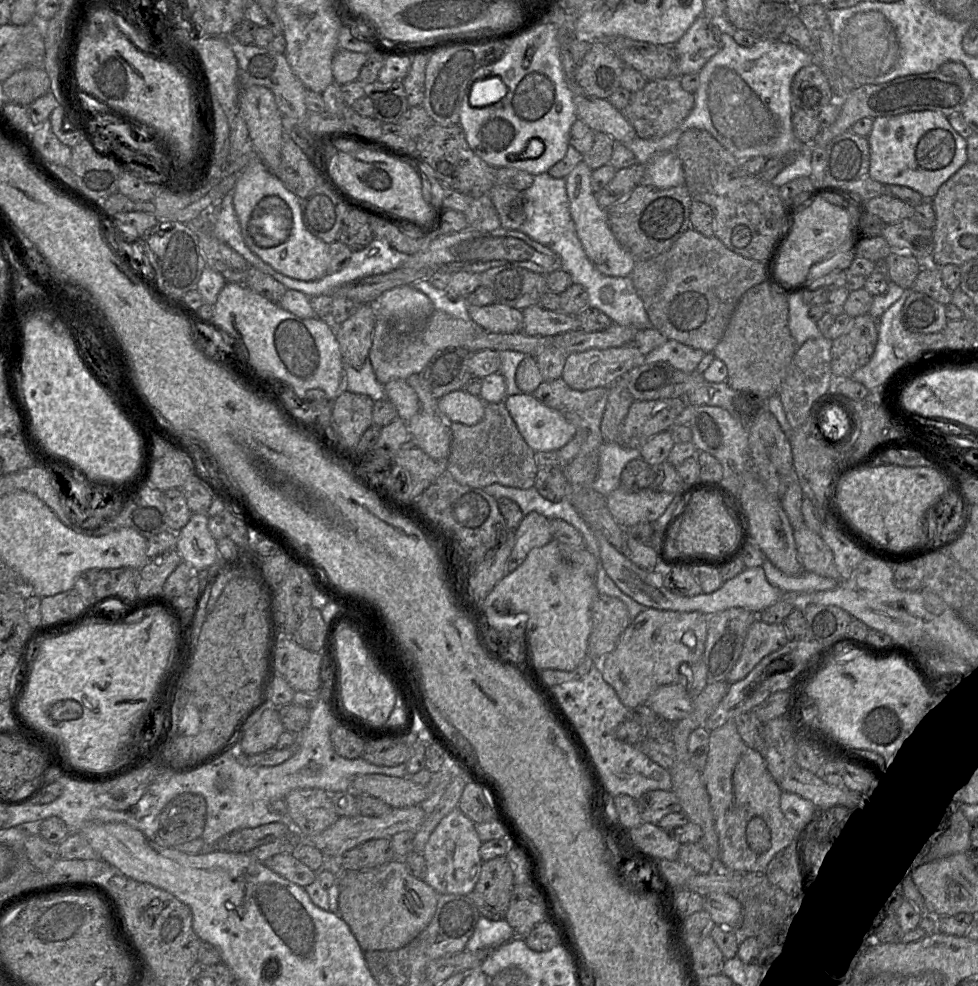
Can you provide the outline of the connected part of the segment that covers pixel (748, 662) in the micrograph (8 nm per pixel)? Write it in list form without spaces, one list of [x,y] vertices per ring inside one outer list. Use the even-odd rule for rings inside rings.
[[[756,619],[748,628],[741,655],[729,672],[729,684],[743,679],[765,656],[788,642],[783,623],[768,624]]]

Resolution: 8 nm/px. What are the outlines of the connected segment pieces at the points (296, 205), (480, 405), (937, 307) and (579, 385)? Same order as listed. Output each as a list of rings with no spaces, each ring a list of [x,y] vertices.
[[[258,157],[248,163],[237,180],[233,206],[247,247],[274,270],[302,281],[319,280],[328,273],[329,244],[306,228],[301,200]]]
[[[456,390],[438,400],[439,409],[451,422],[467,426],[479,423],[485,411],[485,402],[480,396],[473,396],[465,390]]]
[[[904,290],[908,295],[901,309],[903,327],[914,334],[942,332],[948,322],[946,305],[925,293]]]
[[[626,347],[571,353],[565,360],[561,377],[574,390],[610,387],[643,357]]]

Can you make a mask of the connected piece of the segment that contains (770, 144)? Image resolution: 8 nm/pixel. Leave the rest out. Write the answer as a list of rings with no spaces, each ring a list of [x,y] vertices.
[[[727,19],[720,21],[723,25],[721,35],[722,48],[698,72],[700,84],[695,94],[695,105],[683,123],[670,134],[659,139],[642,139],[635,137],[629,142],[617,142],[626,145],[635,155],[636,162],[645,165],[658,153],[673,151],[680,136],[691,128],[709,132],[724,148],[739,161],[747,161],[756,156],[767,159],[791,157],[790,163],[778,173],[771,184],[780,187],[798,177],[811,175],[811,149],[797,139],[792,125],[791,83],[796,73],[813,63],[813,55],[790,43],[777,39],[758,38],[752,47],[742,47],[732,36],[734,28]]]

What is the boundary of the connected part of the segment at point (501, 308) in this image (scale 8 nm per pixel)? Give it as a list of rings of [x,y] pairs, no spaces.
[[[493,303],[492,305],[476,306],[468,304],[471,320],[482,330],[491,333],[515,333],[522,331],[522,310],[507,305]]]

